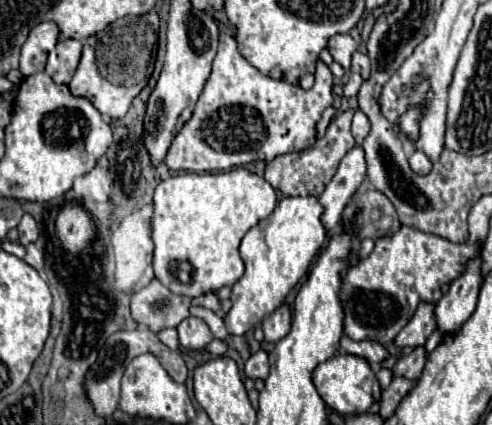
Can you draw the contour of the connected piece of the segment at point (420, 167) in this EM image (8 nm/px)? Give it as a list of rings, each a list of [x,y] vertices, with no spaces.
[[[414,151],[412,157],[410,157],[410,167],[412,167],[412,171],[418,173],[418,175],[428,175],[430,169],[432,169],[432,163],[428,161],[428,157],[424,157],[424,153]]]

